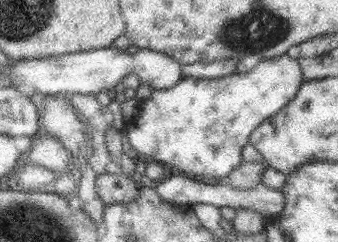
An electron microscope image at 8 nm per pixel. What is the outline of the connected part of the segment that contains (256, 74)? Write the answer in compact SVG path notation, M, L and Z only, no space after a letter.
M284 55L276 57L275 60L262 59L255 68L246 73L211 79L184 76L174 88L153 89L151 95L144 99L140 115L126 121L128 142L147 160L170 164L188 175L202 174L225 181L232 171L245 162L244 146L251 143L252 133L296 98L304 85L305 74L298 59Z

